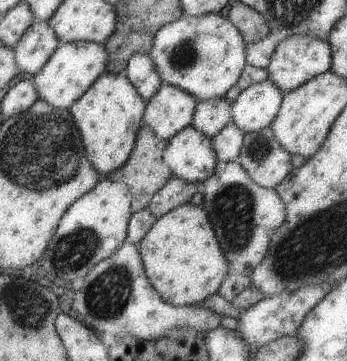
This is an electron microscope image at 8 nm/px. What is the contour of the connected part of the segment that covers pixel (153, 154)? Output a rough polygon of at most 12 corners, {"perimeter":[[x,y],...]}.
{"perimeter":[[141,124],[127,161],[104,177],[124,183],[131,211],[147,208],[172,176],[168,142]]}

